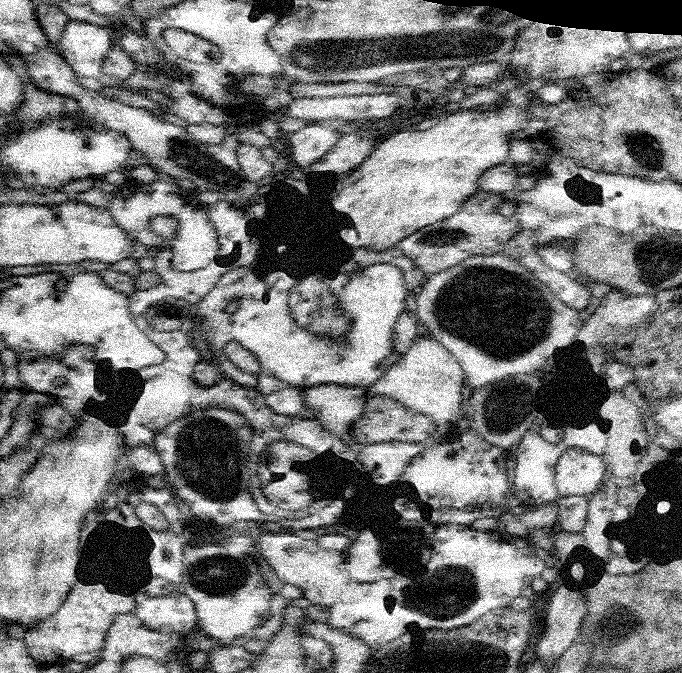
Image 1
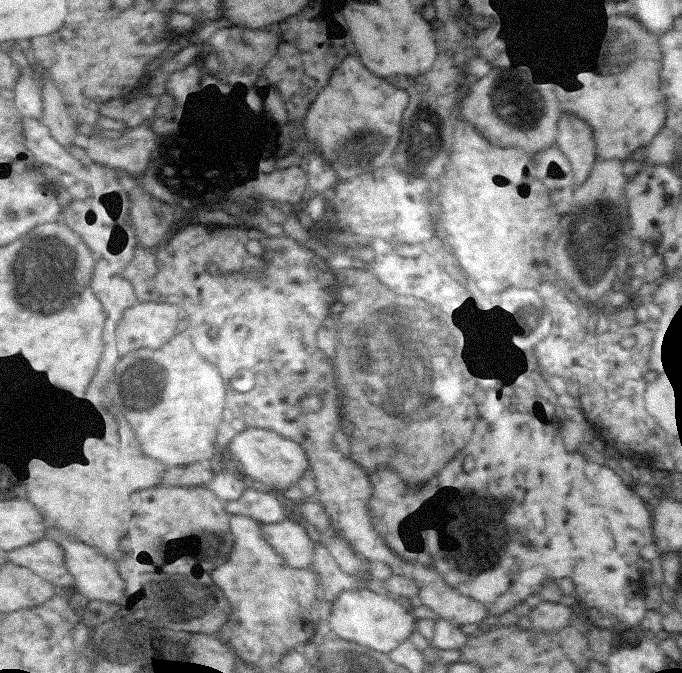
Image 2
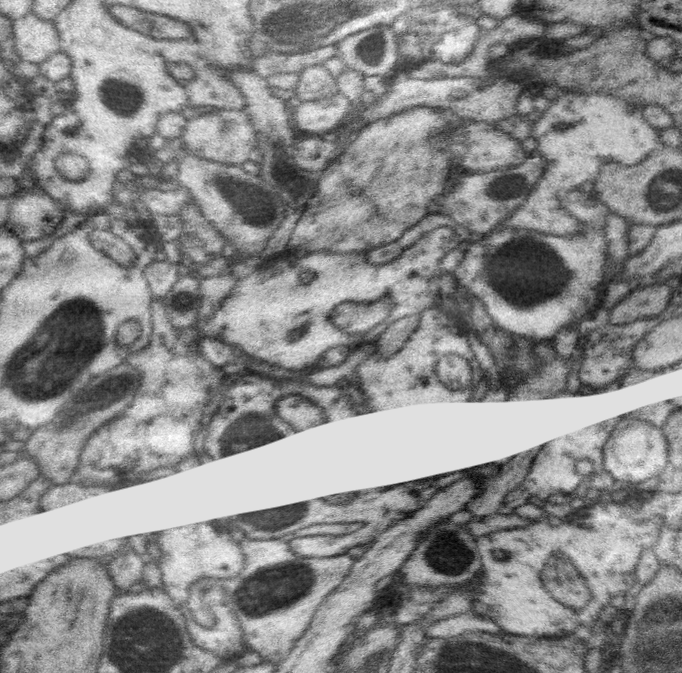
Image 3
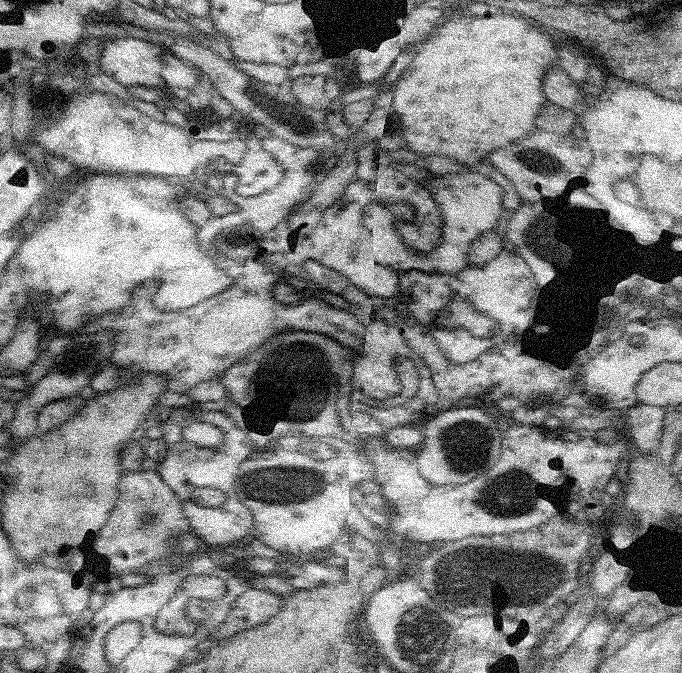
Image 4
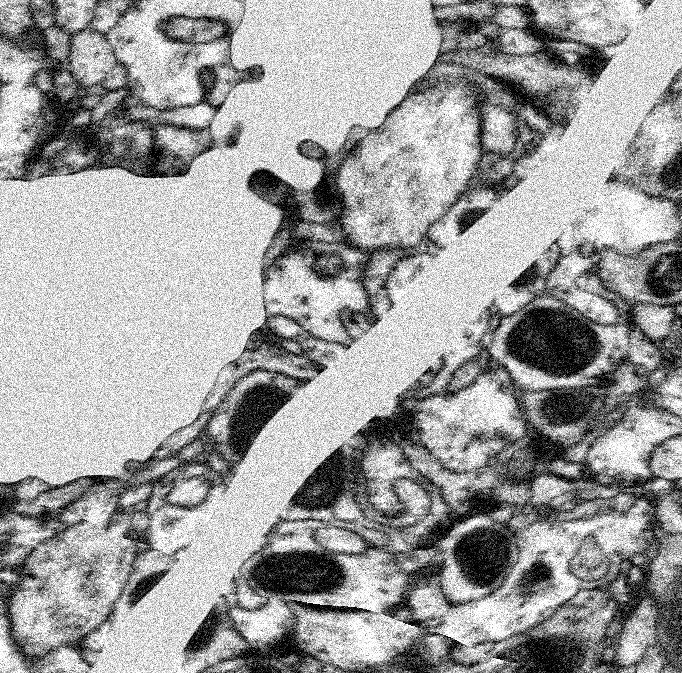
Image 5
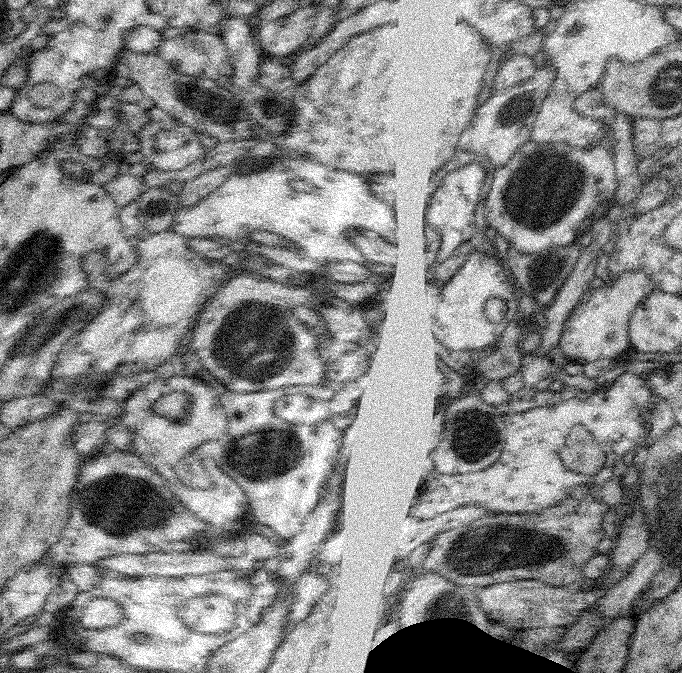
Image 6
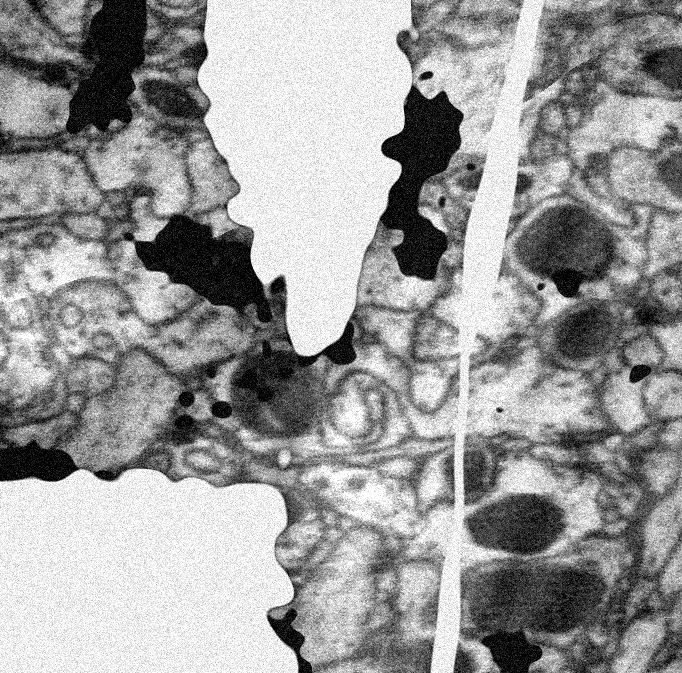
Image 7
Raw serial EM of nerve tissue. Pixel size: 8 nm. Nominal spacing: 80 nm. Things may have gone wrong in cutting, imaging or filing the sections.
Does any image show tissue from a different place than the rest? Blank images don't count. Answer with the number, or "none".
2

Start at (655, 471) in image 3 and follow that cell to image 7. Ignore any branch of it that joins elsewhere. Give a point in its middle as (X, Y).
(668, 395)

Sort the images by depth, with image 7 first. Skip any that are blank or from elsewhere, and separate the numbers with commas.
7, 1, 4, 5, 6, 3

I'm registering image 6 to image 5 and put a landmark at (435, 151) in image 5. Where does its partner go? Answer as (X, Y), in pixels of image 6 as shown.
(389, 70)

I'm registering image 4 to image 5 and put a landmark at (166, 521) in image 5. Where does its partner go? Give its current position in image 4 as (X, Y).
(184, 456)

